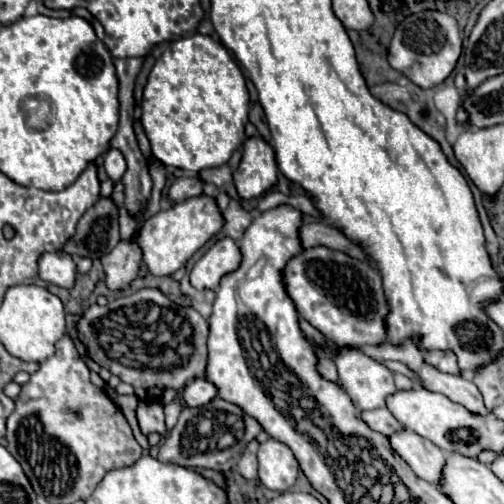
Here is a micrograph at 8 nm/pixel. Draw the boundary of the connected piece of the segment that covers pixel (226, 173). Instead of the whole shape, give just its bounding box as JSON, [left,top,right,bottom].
[198,163,234,187]

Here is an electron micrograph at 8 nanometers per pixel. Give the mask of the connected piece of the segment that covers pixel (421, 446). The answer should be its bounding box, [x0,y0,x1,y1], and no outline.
[390,429,444,485]

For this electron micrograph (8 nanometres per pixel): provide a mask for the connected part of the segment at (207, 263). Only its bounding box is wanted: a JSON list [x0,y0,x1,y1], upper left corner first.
[190,239,240,289]

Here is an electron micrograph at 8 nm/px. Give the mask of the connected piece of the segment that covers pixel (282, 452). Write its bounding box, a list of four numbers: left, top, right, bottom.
[258,439,300,491]

